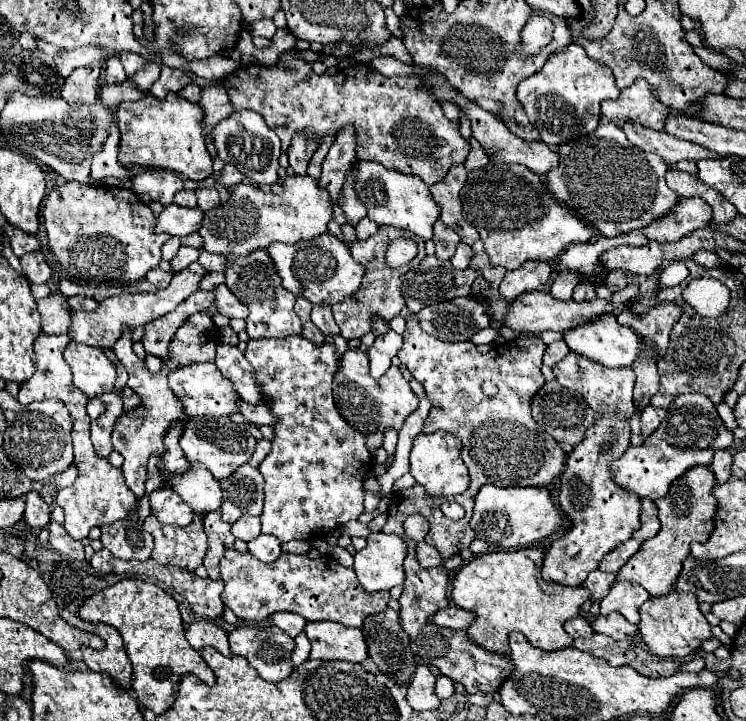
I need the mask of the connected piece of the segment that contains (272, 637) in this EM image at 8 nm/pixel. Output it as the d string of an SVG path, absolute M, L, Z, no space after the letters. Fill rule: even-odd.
M274 624L270 628L236 626L228 638L232 654L248 658L250 666L268 682L280 682L294 670L290 662L294 640Z

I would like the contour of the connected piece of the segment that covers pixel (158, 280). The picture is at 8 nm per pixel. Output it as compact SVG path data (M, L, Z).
M152 268L152 270L146 274L146 280L148 280L148 282L152 282L156 288L164 288L164 286L168 286L168 284L170 284L172 274L168 274L168 272L160 270L160 268Z

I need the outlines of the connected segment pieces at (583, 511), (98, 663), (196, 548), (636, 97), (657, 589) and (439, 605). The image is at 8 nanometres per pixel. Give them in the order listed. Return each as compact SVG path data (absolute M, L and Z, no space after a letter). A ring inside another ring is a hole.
M598 414L596 422L592 424L592 430L588 430L588 434L584 436L584 442L578 442L574 446L574 450L568 454L566 458L566 468L560 476L560 510L570 518L570 528L566 530L564 536L556 538L550 546L550 550L546 552L544 558L544 580L548 582L560 582L566 586L580 586L584 582L584 578L598 568L600 560L604 558L604 554L608 554L612 548L616 548L618 544L622 544L624 540L628 540L632 536L632 532L636 528L640 528L640 498L636 498L636 494L620 488L612 478L610 478L610 470L608 464L616 458L620 458L626 448L630 446L630 418L624 418L624 414Z
M60 610L60 614L62 614L62 618L68 624L100 636L104 640L104 644L106 644L102 650L92 650L92 648L86 648L86 646L80 648L82 654L84 654L86 666L90 670L94 670L94 672L106 672L122 688L130 688L132 686L132 664L130 664L130 660L126 656L126 650L124 650L120 632L116 628L108 626L108 624L86 622L78 614L72 614L68 610Z
M152 514L144 520L144 530L154 536L152 558L194 572L204 562L208 538L204 534L204 514L194 514L192 526L168 526Z
M642 78L624 88L618 98L602 102L604 120L618 126L622 126L626 120L632 120L646 128L662 130L670 112L672 110L656 98L652 86L648 86L648 82L644 82Z
M692 466L688 472L684 472L684 476L676 478L668 490L668 496L656 502L658 518L662 524L660 532L654 538L642 542L640 550L616 574L618 580L636 582L642 588L646 588L652 596L672 592L676 576L682 570L682 562L690 554L690 544L706 542L712 536L718 510L718 502L712 494L714 488L716 476L710 472L708 466Z
M408 536L404 538L406 544L408 544L408 556L404 560L404 572L406 572L406 580L404 580L404 592L400 596L400 624L404 628L404 632L416 640L418 632L416 626L424 626L432 620L432 616L442 610L442 608L448 608L450 606L450 600L448 600L448 572L446 568L440 564L436 568L422 568L418 558L416 558L416 542L410 540Z

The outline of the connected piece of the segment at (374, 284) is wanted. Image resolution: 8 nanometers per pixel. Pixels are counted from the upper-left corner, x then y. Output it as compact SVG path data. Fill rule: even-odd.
M380 226L378 232L374 236L370 236L368 240L356 240L352 244L352 258L356 262L360 262L360 266L364 266L364 278L362 278L362 286L356 294L352 294L352 298L340 302L340 306L332 308L334 312L334 320L336 324L340 326L340 334L346 338L346 340L354 340L354 338L360 338L364 336L366 332L370 332L370 316L376 314L384 320L392 320L402 308L404 308L404 296L402 296L402 280L404 276L416 268L422 260L424 260L426 252L424 252L424 240L414 234L410 234L408 230L398 230L394 226ZM411 237L418 244L418 254L412 262L396 270L392 270L386 262L384 262L384 252L388 250L390 242L396 240L396 238Z

